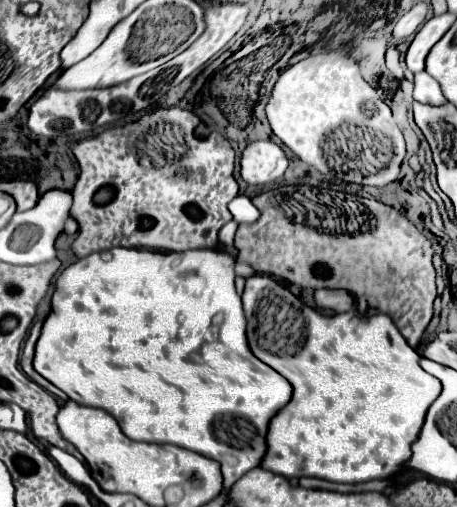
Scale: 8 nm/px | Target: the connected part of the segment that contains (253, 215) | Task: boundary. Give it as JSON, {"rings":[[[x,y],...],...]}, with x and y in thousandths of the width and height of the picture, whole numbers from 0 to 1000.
{"rings":[[[519,385],[505,400],[501,400],[501,416],[510,424],[510,432],[519,440],[554,440],[567,432],[567,416],[562,408],[549,400],[549,393],[540,385]]]}

